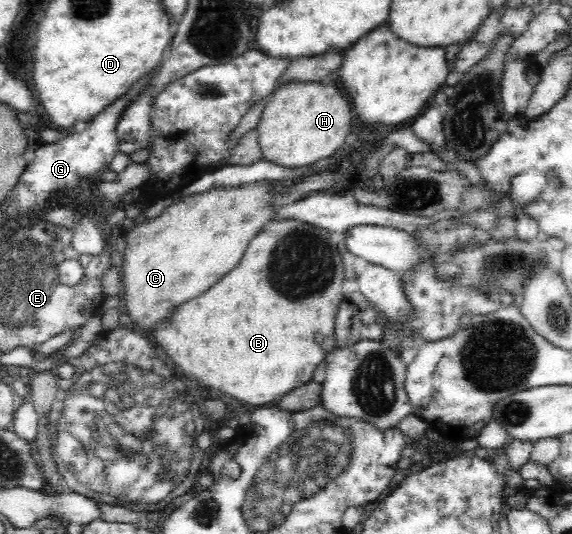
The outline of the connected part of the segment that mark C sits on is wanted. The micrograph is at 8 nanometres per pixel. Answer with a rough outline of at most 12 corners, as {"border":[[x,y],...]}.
{"border":[[266,180],[176,195],[123,247],[133,325],[206,292],[274,218]]}

